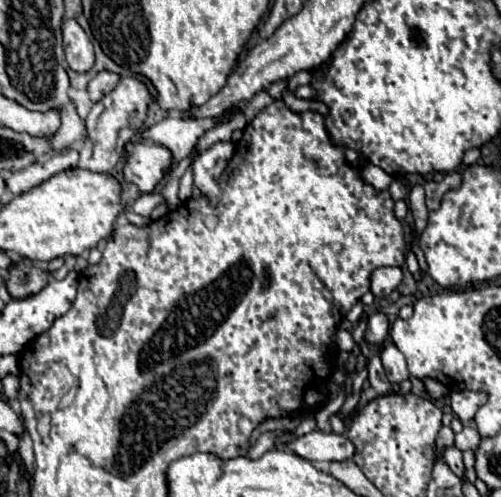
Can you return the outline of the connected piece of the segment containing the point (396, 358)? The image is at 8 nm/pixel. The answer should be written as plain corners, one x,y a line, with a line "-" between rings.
386,345
384,347
384,351
382,351
382,365
386,369
386,375
388,375
390,383
402,383
402,381
408,379
406,359
394,345

